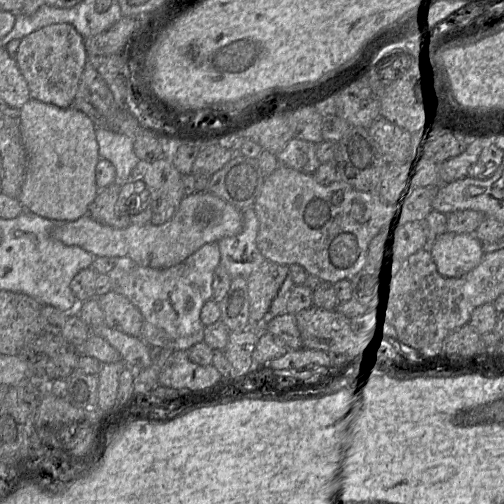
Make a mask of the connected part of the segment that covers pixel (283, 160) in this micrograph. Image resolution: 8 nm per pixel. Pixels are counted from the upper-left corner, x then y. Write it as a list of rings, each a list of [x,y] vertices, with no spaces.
[[[293,137],[277,155],[280,166],[301,172],[314,173],[320,164],[316,156],[316,144]]]

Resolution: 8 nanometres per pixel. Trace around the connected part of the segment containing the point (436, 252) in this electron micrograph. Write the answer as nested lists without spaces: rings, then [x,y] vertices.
[[[474,235],[439,238],[432,243],[430,253],[438,273],[452,281],[465,278],[484,259],[483,244]]]

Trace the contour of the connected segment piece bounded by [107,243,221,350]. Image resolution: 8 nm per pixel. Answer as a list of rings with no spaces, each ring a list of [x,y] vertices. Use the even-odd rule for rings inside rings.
[[[218,243],[202,246],[186,260],[170,268],[153,269],[136,264],[130,258],[120,257],[107,274],[111,282],[111,291],[127,297],[141,312],[143,325],[140,337],[152,350],[188,350],[204,339],[205,326],[200,320],[203,305],[213,297],[213,274],[220,265],[220,250]],[[192,300],[194,306],[186,310],[186,303]]]

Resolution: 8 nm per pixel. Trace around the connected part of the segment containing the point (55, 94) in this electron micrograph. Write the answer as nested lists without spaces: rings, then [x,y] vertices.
[[[56,23],[24,36],[20,41],[16,62],[27,82],[30,98],[68,108],[78,93],[87,57],[84,38],[74,26]]]

